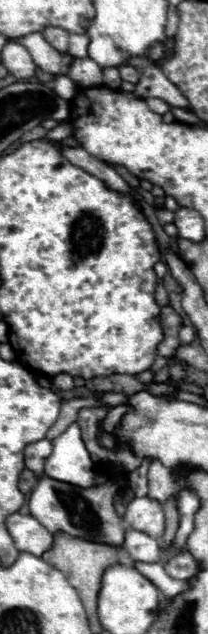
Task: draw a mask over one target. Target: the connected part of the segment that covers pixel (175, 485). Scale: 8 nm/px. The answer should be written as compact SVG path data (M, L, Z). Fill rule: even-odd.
M152 461L150 471L148 471L148 487L150 487L148 495L158 501L166 501L168 497L178 493L178 489L180 489L178 477L180 477L178 471L166 469L162 463Z

